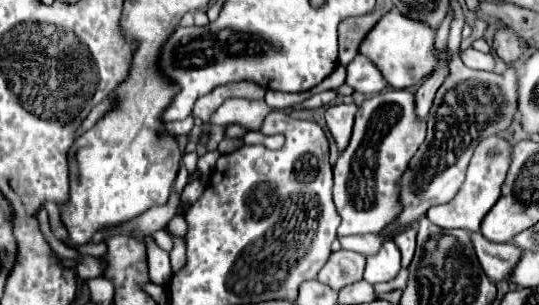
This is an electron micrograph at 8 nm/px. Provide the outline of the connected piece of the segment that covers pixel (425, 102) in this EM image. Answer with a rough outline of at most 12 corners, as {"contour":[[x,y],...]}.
{"contour":[[442,56],[432,76],[416,92],[416,116],[424,120],[436,90],[448,76]]}

